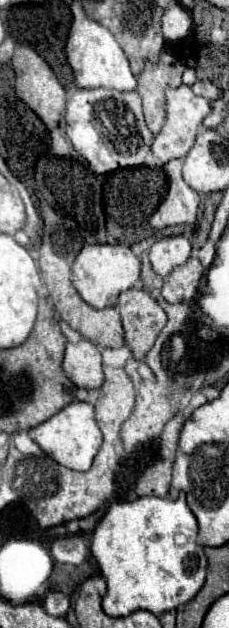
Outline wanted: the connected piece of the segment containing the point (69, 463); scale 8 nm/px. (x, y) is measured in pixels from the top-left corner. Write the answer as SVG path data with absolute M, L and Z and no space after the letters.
M72 402L72 404L68 404L58 414L48 418L40 426L32 428L28 432L28 436L48 456L52 456L56 462L60 462L66 468L78 470L78 472L84 472L84 470L88 470L92 466L92 460L94 460L94 456L98 454L98 450L102 446L102 434L100 434L100 428L96 424L96 418L94 418L94 406L90 406L86 402Z

